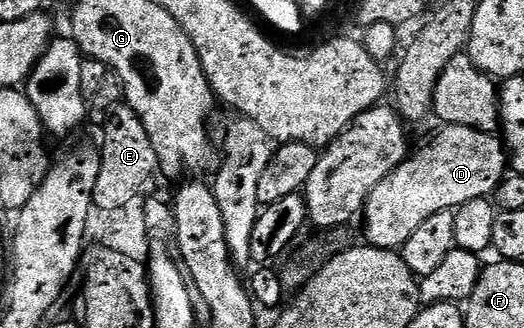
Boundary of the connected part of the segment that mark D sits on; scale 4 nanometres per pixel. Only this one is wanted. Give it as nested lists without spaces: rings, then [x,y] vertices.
[[[443,125],[442,131],[419,154],[411,153],[372,192],[366,201],[366,238],[369,245],[398,250],[436,212],[458,210],[477,198],[489,199],[508,173],[503,139],[463,126]]]

